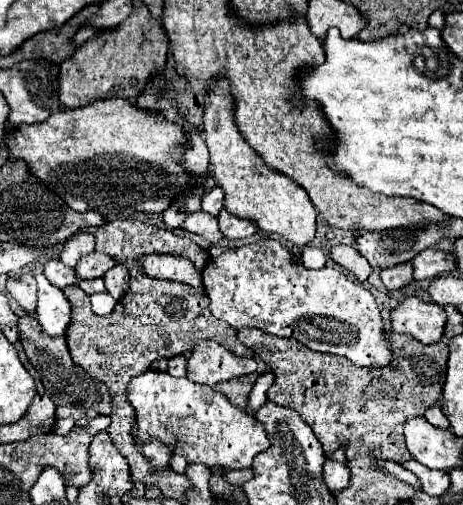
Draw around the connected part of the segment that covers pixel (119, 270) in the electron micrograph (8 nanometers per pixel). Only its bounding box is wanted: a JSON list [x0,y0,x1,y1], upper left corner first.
[105,266,129,300]

